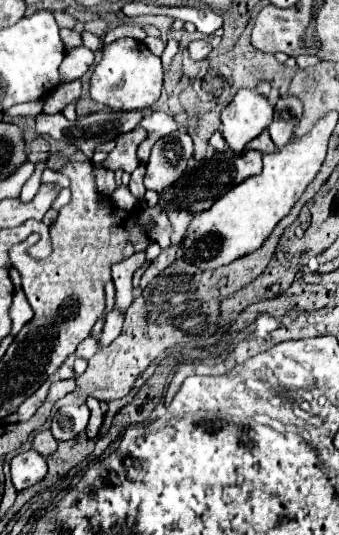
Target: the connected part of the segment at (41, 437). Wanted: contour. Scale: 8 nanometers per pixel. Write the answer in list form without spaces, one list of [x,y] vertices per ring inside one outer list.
[[[46,429],[46,431],[38,431],[36,437],[34,437],[34,449],[42,455],[42,457],[48,457],[56,451],[58,447],[58,441],[52,437],[52,433]]]

